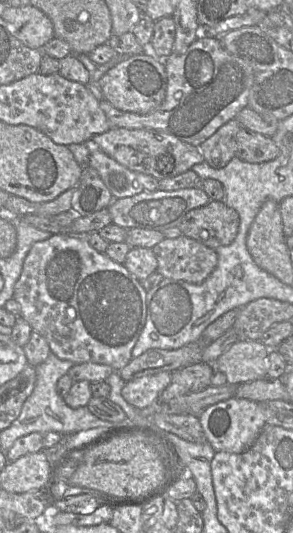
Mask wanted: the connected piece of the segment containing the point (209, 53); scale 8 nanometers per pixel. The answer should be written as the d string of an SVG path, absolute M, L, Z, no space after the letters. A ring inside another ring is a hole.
M199 36L185 52L182 54L172 53L162 61L164 61L167 76L167 87L165 98L159 109L148 114L124 112L115 108L107 100L102 99L99 101L99 105L107 117L110 127L163 131L186 143L199 147L222 125L236 118L241 109L248 106L248 96L254 83L252 67L246 60L225 50L219 38Z

